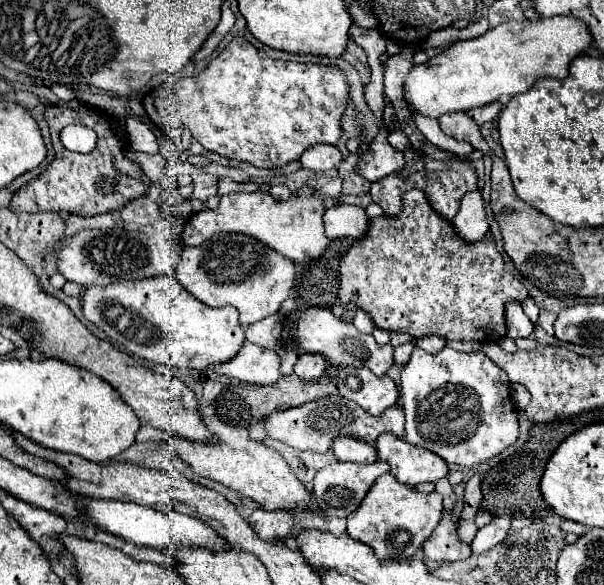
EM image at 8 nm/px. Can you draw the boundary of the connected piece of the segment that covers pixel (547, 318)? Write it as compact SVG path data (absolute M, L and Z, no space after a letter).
M539 302L539 306L543 308L543 312L541 312L541 320L537 322L547 334L553 334L553 322L555 322L555 318L557 318L557 312L547 312L545 310L545 306L543 306L543 302Z

